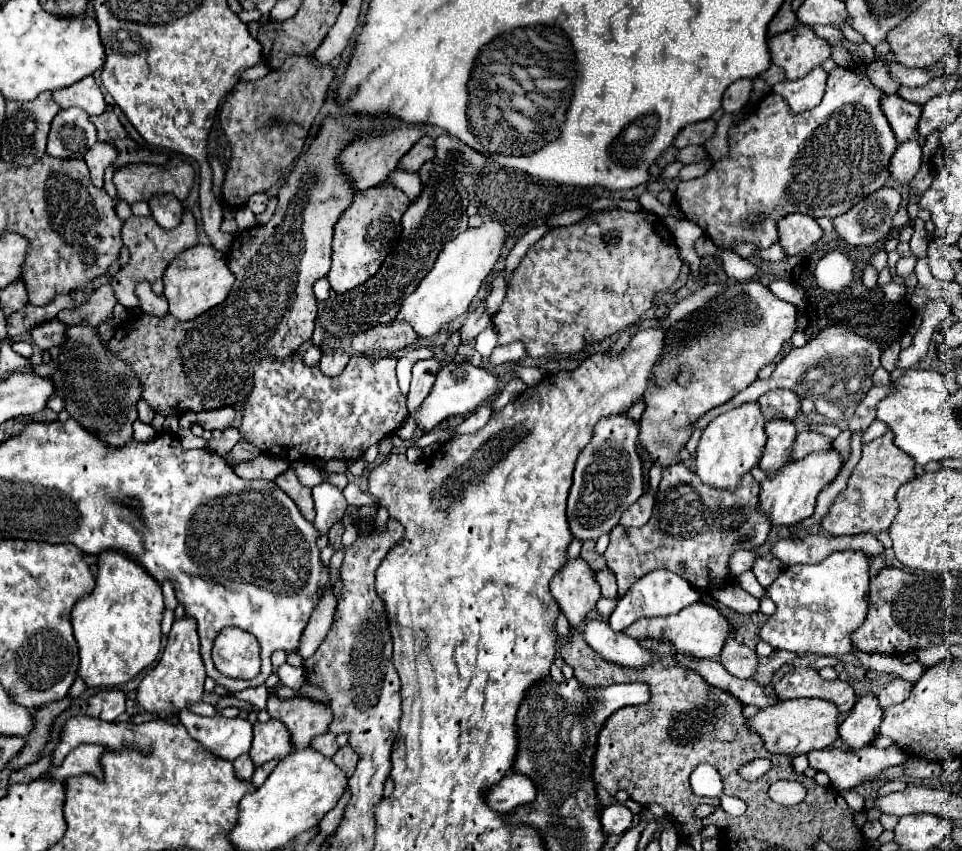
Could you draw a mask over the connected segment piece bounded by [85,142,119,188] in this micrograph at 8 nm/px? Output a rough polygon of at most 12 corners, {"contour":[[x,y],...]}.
{"contour":[[97,142],[85,154],[91,182],[101,188],[103,172],[117,160],[117,148]]}

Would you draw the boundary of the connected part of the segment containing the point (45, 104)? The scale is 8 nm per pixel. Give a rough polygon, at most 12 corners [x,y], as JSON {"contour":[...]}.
{"contour":[[51,92],[7,102],[1,158],[25,168],[45,156],[59,106]]}

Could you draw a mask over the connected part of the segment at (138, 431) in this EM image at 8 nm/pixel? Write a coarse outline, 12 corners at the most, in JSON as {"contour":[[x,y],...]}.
{"contour":[[135,420],[133,438],[135,440],[151,440],[155,430],[151,424]]}

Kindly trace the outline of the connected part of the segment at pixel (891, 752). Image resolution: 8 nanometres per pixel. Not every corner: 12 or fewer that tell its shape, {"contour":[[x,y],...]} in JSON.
{"contour":[[891,746],[813,750],[809,766],[847,790],[909,756]]}

